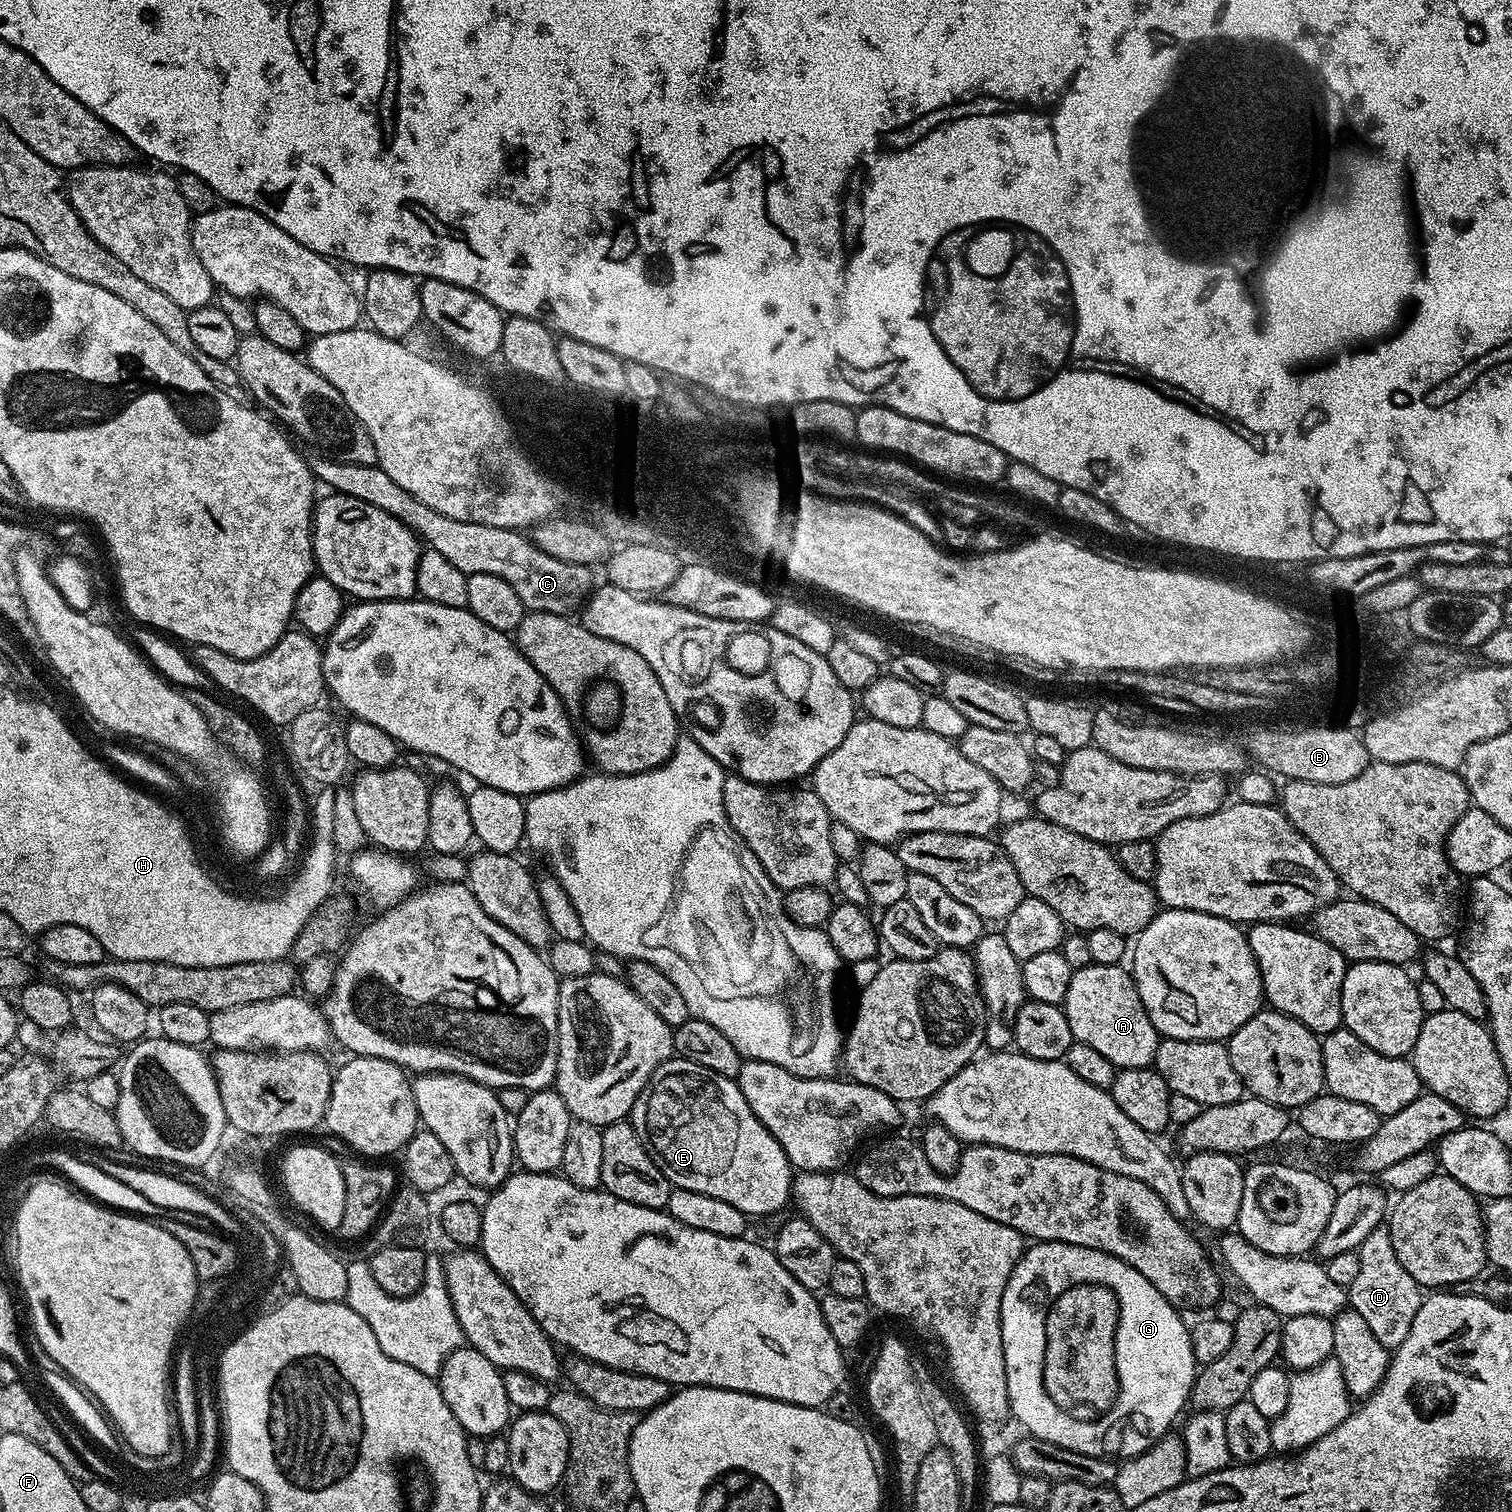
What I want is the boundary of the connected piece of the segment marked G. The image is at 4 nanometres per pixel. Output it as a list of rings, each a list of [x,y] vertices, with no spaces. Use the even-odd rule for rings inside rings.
[[[1036,1242],[1036,1243],[1033,1243],[1033,1244],[1032,1244],[1032,1245],[1031,1245],[1031,1247],[1029,1247],[1029,1248],[1028,1248],[1028,1249],[1027,1249],[1027,1251],[1025,1251],[1025,1253],[1024,1253],[1024,1255],[1023,1255],[1023,1256],[1021,1256],[1021,1258],[1020,1258],[1020,1261],[1018,1261],[1018,1262],[1017,1262],[1017,1264],[1016,1264],[1016,1265],[1015,1265],[1015,1266],[1014,1266],[1014,1270],[1013,1270],[1013,1271],[1012,1271],[1012,1273],[1011,1273],[1011,1274],[1010,1274],[1010,1278],[1009,1278],[1009,1279],[1008,1279],[1008,1281],[1007,1281],[1007,1282],[1006,1282],[1006,1290],[1005,1290],[1005,1291],[1004,1291],[1004,1293],[1003,1293],[1003,1294],[1002,1294],[1002,1310],[1001,1310],[1001,1311],[1000,1311],[1000,1329],[1001,1329],[1001,1330],[1002,1330],[1002,1350],[1003,1350],[1003,1351],[1004,1351],[1004,1361],[1005,1361],[1005,1362],[1006,1362],[1006,1390],[1007,1390],[1007,1391],[1008,1391],[1008,1407],[1009,1407],[1009,1409],[1010,1409],[1010,1416],[1011,1416],[1011,1419],[1013,1419],[1013,1418],[1014,1418],[1014,1419],[1016,1419],[1016,1420],[1017,1420],[1017,1422],[1018,1422],[1018,1423],[1020,1423],[1020,1424],[1021,1424],[1021,1426],[1022,1426],[1022,1427],[1024,1427],[1024,1428],[1025,1428],[1025,1430],[1026,1430],[1026,1431],[1028,1431],[1028,1432],[1025,1432],[1025,1433],[1028,1433],[1028,1434],[1031,1434],[1031,1435],[1032,1435],[1032,1436],[1033,1436],[1033,1437],[1035,1437],[1035,1439],[1037,1439],[1037,1440],[1045,1440],[1045,1441],[1046,1441],[1046,1442],[1054,1442],[1054,1446],[1062,1446],[1062,1447],[1063,1447],[1063,1448],[1065,1448],[1065,1449],[1066,1449],[1066,1450],[1074,1450],[1074,1451],[1075,1451],[1075,1452],[1077,1452],[1077,1453],[1078,1453],[1078,1454],[1090,1454],[1090,1455],[1091,1455],[1091,1456],[1102,1456],[1102,1457],[1105,1457],[1105,1458],[1117,1458],[1117,1457],[1116,1457],[1116,1456],[1120,1456],[1120,1457],[1119,1457],[1119,1458],[1129,1458],[1129,1457],[1134,1457],[1134,1456],[1138,1456],[1138,1455],[1141,1455],[1141,1454],[1142,1454],[1142,1453],[1143,1453],[1143,1452],[1145,1452],[1145,1451],[1147,1451],[1147,1449],[1148,1449],[1148,1448],[1149,1448],[1149,1447],[1151,1447],[1151,1445],[1152,1445],[1152,1444],[1154,1444],[1154,1443],[1157,1443],[1157,1442],[1158,1442],[1158,1441],[1159,1441],[1159,1440],[1160,1440],[1160,1439],[1162,1439],[1162,1438],[1163,1438],[1163,1437],[1164,1437],[1164,1436],[1166,1436],[1166,1435],[1169,1435],[1169,1432],[1170,1432],[1170,1429],[1171,1429],[1171,1428],[1168,1428],[1168,1427],[1170,1427],[1170,1426],[1171,1426],[1171,1424],[1172,1424],[1172,1419],[1174,1419],[1174,1418],[1175,1418],[1175,1416],[1176,1416],[1176,1415],[1178,1415],[1178,1414],[1179,1414],[1179,1412],[1180,1412],[1180,1411],[1182,1411],[1182,1410],[1183,1410],[1183,1408],[1186,1408],[1186,1405],[1187,1405],[1187,1404],[1188,1404],[1188,1395],[1190,1395],[1190,1393],[1191,1393],[1191,1392],[1192,1392],[1192,1384],[1193,1384],[1193,1382],[1194,1382],[1194,1381],[1195,1381],[1195,1380],[1196,1380],[1196,1373],[1197,1373],[1197,1371],[1198,1371],[1198,1365],[1197,1365],[1197,1363],[1196,1363],[1196,1359],[1195,1359],[1195,1358],[1194,1358],[1194,1350],[1193,1350],[1193,1349],[1192,1349],[1192,1333],[1191,1333],[1191,1331],[1190,1331],[1190,1328],[1189,1328],[1189,1325],[1188,1325],[1188,1324],[1187,1324],[1187,1323],[1186,1323],[1186,1324],[1185,1324],[1185,1325],[1184,1325],[1184,1320],[1183,1320],[1183,1318],[1182,1318],[1182,1317],[1180,1317],[1180,1316],[1179,1316],[1179,1314],[1180,1314],[1180,1315],[1181,1315],[1181,1313],[1180,1313],[1180,1312],[1179,1312],[1179,1311],[1178,1311],[1178,1308],[1177,1308],[1177,1305],[1174,1305],[1174,1304],[1171,1304],[1171,1303],[1170,1303],[1170,1301],[1169,1301],[1169,1300],[1167,1300],[1167,1299],[1166,1299],[1166,1298],[1162,1298],[1162,1294],[1158,1294],[1158,1290],[1154,1290],[1154,1286],[1150,1286],[1150,1282],[1146,1282],[1146,1278],[1142,1278],[1142,1274],[1138,1274],[1138,1270],[1134,1270],[1134,1266],[1130,1266],[1130,1265],[1129,1265],[1129,1264],[1127,1264],[1127,1263],[1126,1263],[1126,1262],[1122,1262],[1122,1261],[1121,1261],[1121,1260],[1119,1260],[1119,1258],[1118,1258],[1118,1257],[1116,1257],[1116,1256],[1111,1256],[1111,1254],[1110,1254],[1110,1253],[1108,1253],[1108,1252],[1103,1252],[1103,1251],[1102,1251],[1102,1250],[1098,1250],[1098,1249],[1097,1249],[1097,1248],[1083,1248],[1083,1247],[1082,1247],[1082,1246],[1074,1246],[1074,1245],[1073,1245],[1073,1244],[1053,1244],[1053,1243],[1051,1243],[1051,1242]]]

